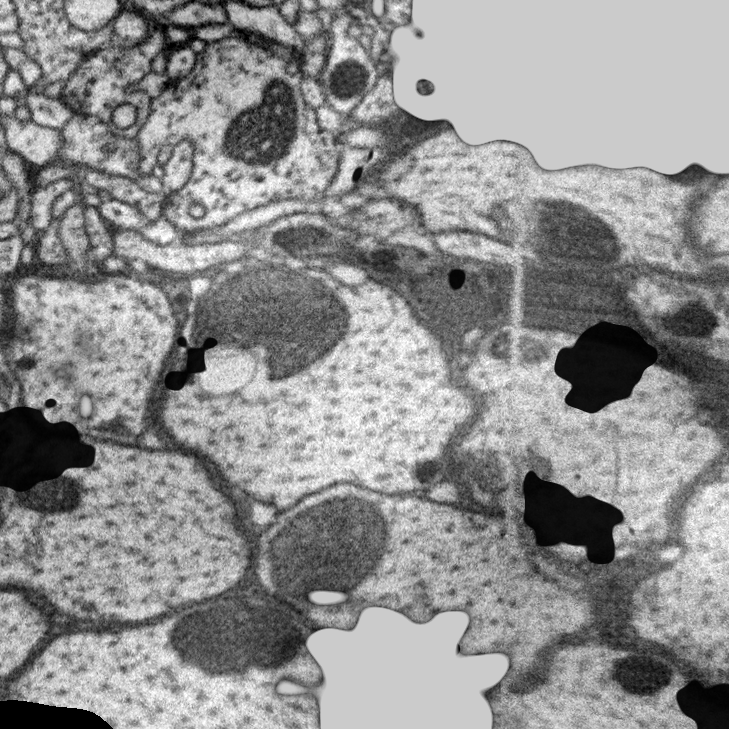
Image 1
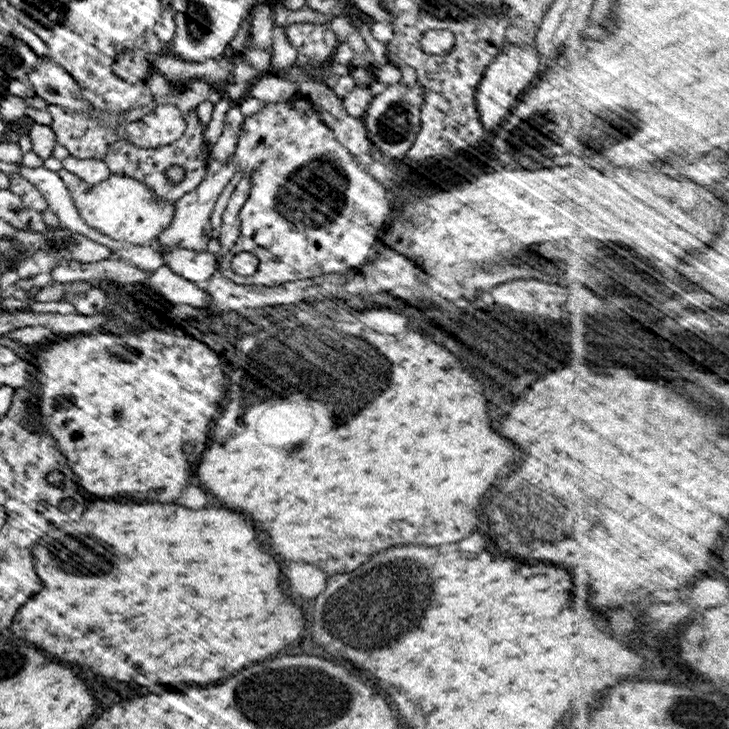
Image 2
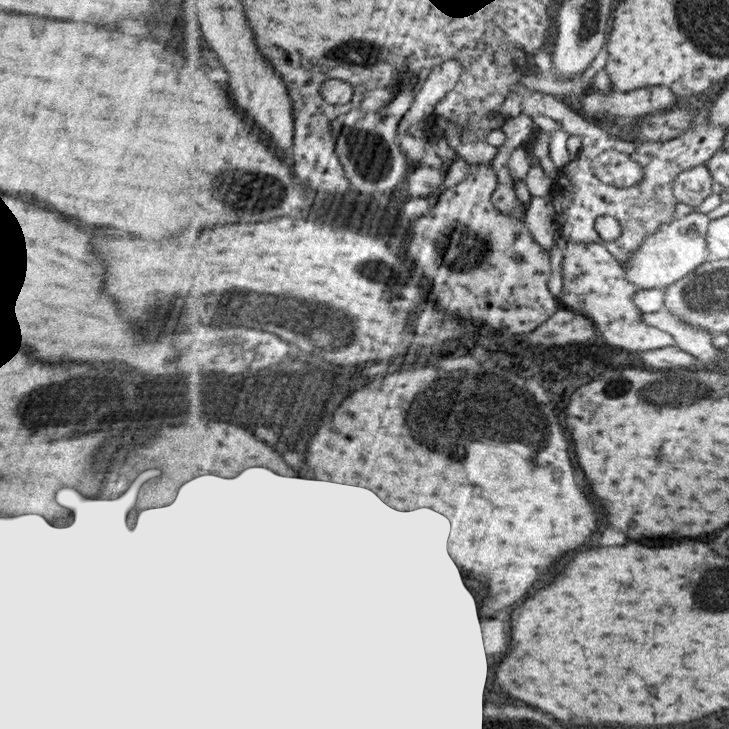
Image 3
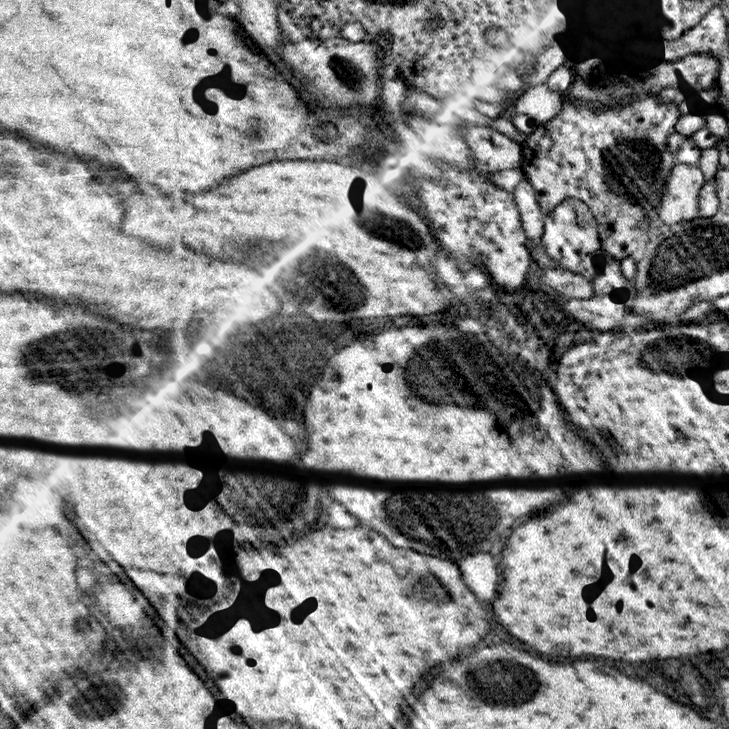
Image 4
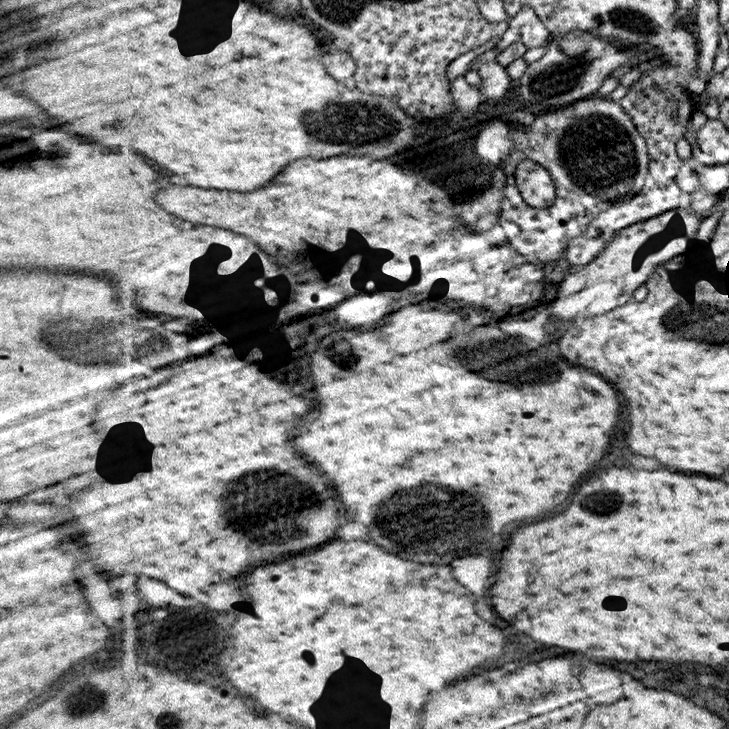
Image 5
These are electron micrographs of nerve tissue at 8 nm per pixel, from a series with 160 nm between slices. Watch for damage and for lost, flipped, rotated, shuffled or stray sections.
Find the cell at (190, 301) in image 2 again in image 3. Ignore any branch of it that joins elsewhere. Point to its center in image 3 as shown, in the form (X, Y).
(697, 341)

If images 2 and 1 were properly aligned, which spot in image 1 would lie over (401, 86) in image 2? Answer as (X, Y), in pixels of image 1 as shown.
(353, 36)

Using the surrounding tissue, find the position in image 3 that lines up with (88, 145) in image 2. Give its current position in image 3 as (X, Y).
(679, 184)

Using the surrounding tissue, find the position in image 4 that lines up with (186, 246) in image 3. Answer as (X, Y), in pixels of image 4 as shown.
(170, 187)

